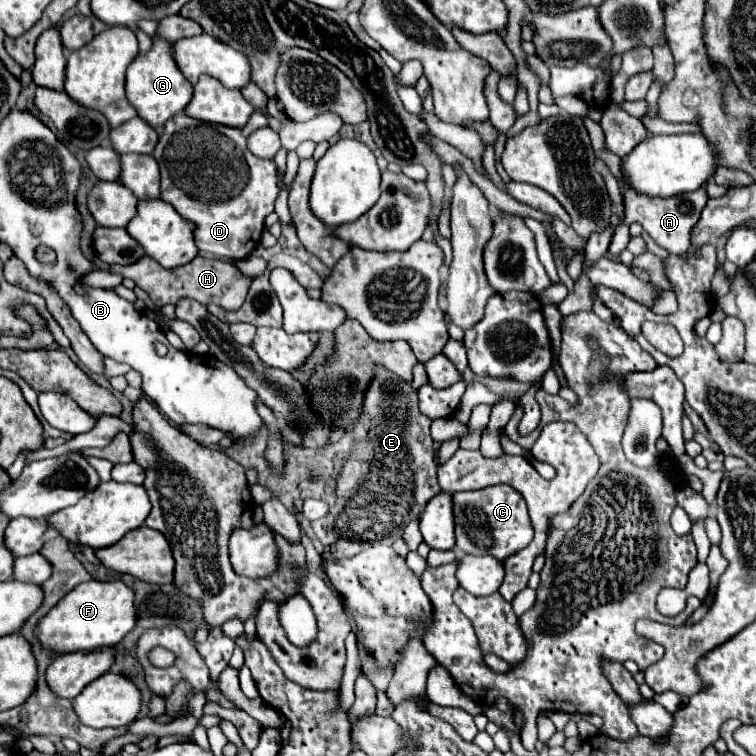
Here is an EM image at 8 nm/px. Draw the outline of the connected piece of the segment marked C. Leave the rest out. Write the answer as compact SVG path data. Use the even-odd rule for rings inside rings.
M494 485L480 491L454 495L456 517L456 549L470 555L492 555L498 561L514 555L532 541L532 525L524 497L510 485Z

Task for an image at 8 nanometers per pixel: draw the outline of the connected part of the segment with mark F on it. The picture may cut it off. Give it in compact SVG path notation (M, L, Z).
M88 581L74 587L50 613L38 623L38 637L44 647L56 653L92 651L106 645L116 645L138 621L134 605L134 589L122 581Z

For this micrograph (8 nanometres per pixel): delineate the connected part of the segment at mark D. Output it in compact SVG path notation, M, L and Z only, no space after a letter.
M256 111L244 129L230 129L226 125L204 123L178 113L164 125L164 131L154 149L154 159L160 165L162 173L162 199L170 203L184 219L196 223L196 245L204 255L216 259L242 261L258 247L264 231L264 217L274 211L276 197L280 193L278 185L278 167L272 159L258 159L246 147L246 139L256 129L268 125L268 117Z

